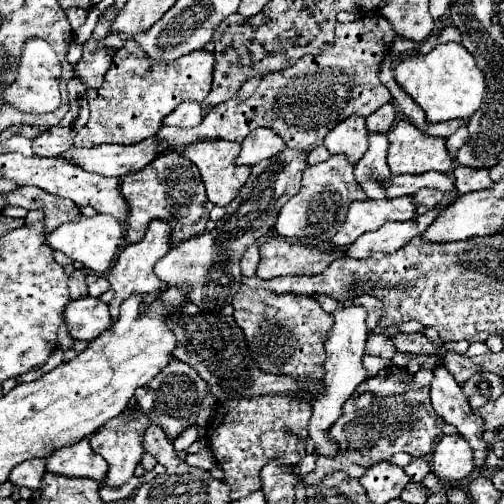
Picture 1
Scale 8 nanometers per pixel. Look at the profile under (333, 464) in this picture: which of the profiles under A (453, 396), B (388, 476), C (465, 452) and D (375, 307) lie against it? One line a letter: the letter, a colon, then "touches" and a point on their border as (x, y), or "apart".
A: touches (433, 409)
B: touches (371, 466)
C: touches (437, 443)
D: apart

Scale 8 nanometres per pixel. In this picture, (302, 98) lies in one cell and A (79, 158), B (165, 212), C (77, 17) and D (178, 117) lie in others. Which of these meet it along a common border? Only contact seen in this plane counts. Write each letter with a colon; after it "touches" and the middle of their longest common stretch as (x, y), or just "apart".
A: touches (159, 141)
B: touches (171, 149)
C: apart
D: touches (186, 127)

